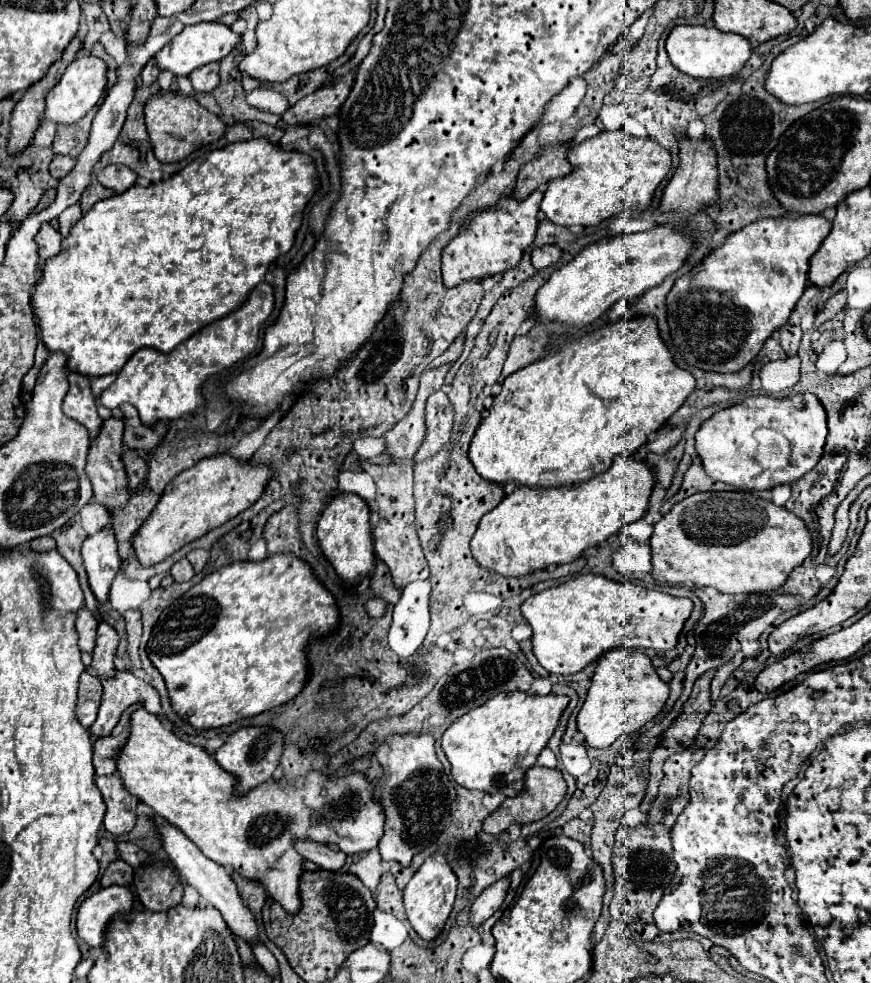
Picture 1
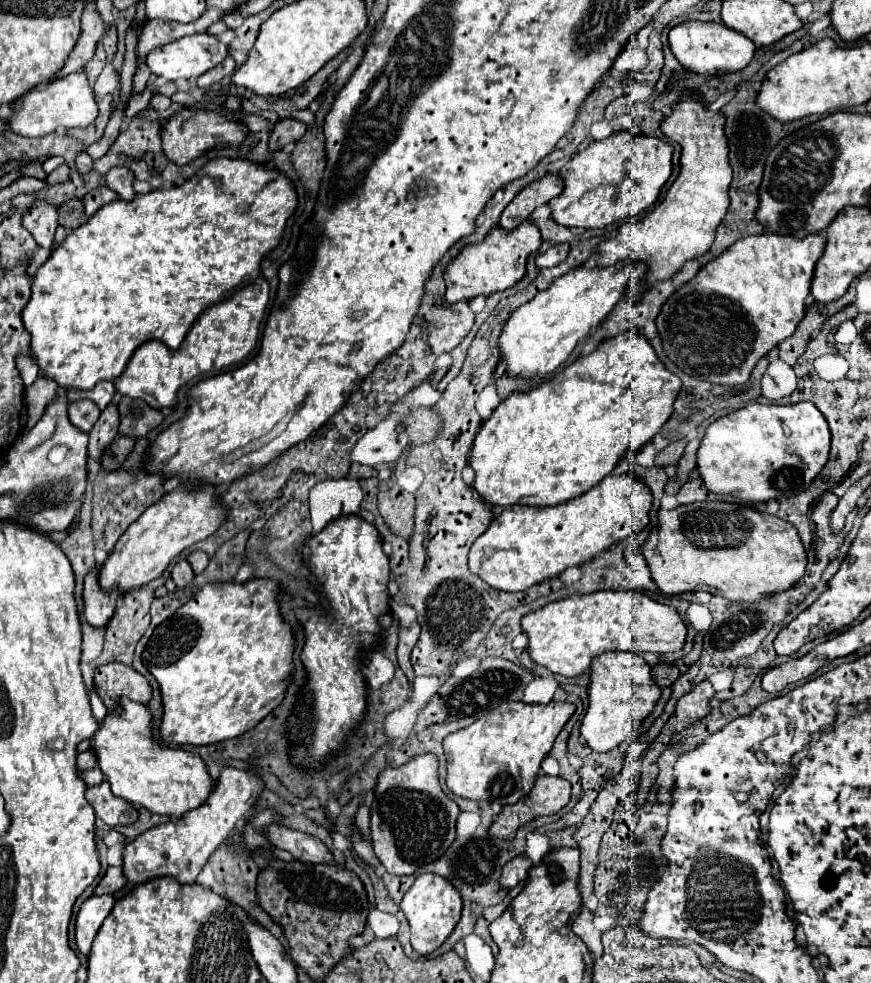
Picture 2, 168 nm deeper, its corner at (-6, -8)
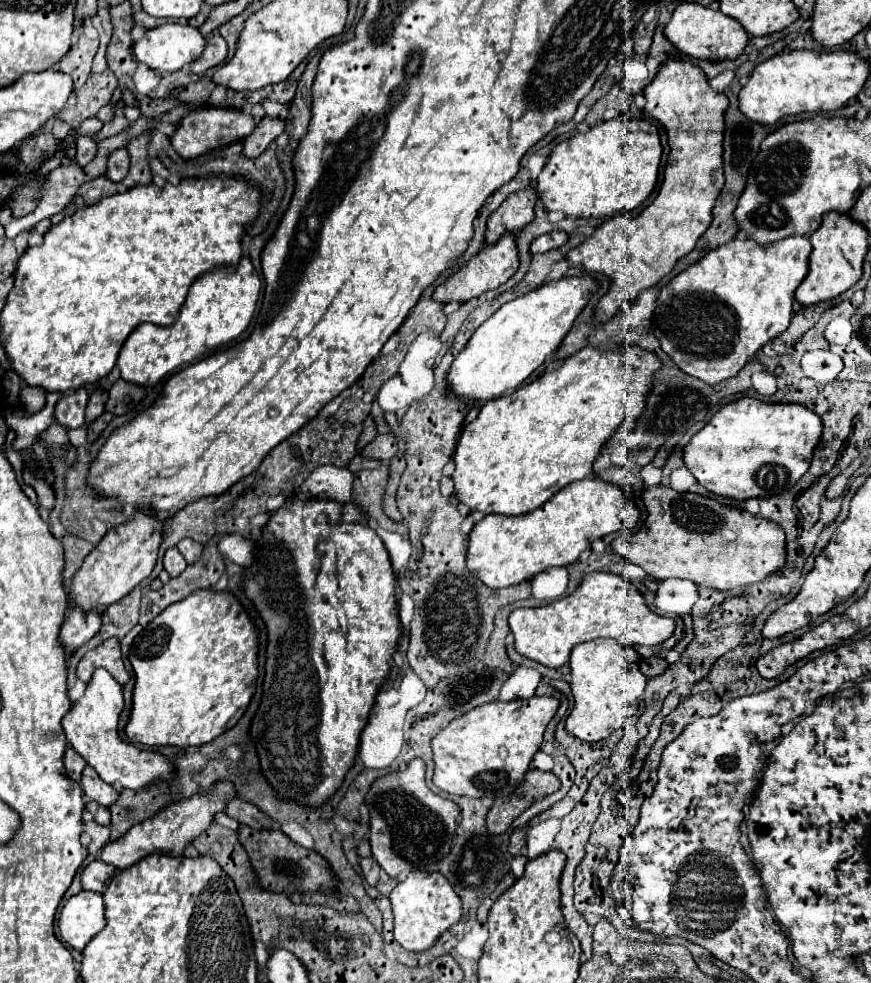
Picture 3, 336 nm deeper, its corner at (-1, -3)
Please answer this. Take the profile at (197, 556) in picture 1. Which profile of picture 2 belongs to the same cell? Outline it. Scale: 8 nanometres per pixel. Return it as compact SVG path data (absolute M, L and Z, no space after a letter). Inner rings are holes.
M192 552L190 556L188 556L188 562L190 562L190 566L192 566L192 570L196 572L196 574L202 574L204 572L204 568L208 566L208 556L206 556L206 552Z

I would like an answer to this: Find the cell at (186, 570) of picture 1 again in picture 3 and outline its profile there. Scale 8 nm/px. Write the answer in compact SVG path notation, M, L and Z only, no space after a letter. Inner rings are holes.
M177 547L167 549L167 553L165 553L165 557L163 557L163 565L165 565L165 571L167 571L171 577L177 577L177 575L187 567L187 563L185 563L185 559L183 559L183 555L179 553Z

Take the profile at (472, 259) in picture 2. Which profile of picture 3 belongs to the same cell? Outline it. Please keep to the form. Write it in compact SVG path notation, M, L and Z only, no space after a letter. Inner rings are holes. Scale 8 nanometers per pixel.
M505 235L501 237L495 245L487 245L483 247L465 267L461 267L453 277L449 277L441 287L435 289L433 299L439 303L451 303L451 301L469 301L473 297L479 297L485 291L497 289L499 285L503 285L519 267L519 255L517 255L517 245L515 245L515 237L513 235Z

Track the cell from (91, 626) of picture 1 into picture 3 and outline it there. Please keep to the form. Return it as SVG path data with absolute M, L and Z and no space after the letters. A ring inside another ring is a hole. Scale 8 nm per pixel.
M107 639L101 645L97 645L95 649L87 651L77 665L77 677L87 683L97 667L107 669L121 685L125 685L129 681L129 673L123 665L117 639Z

